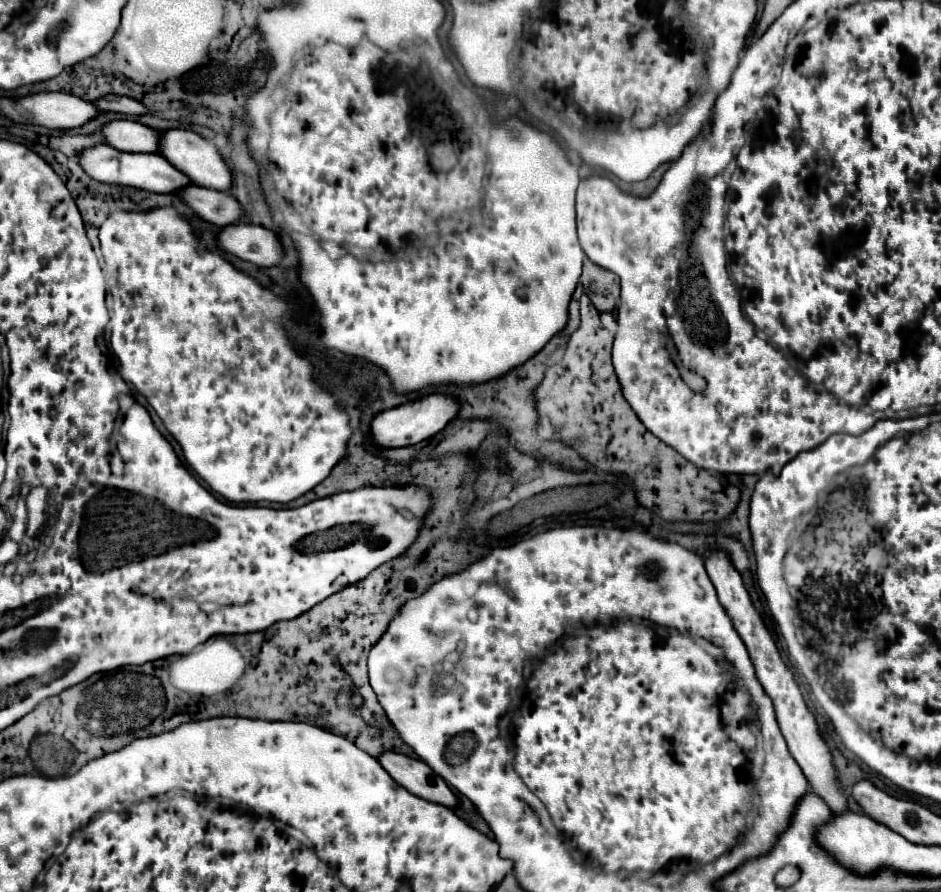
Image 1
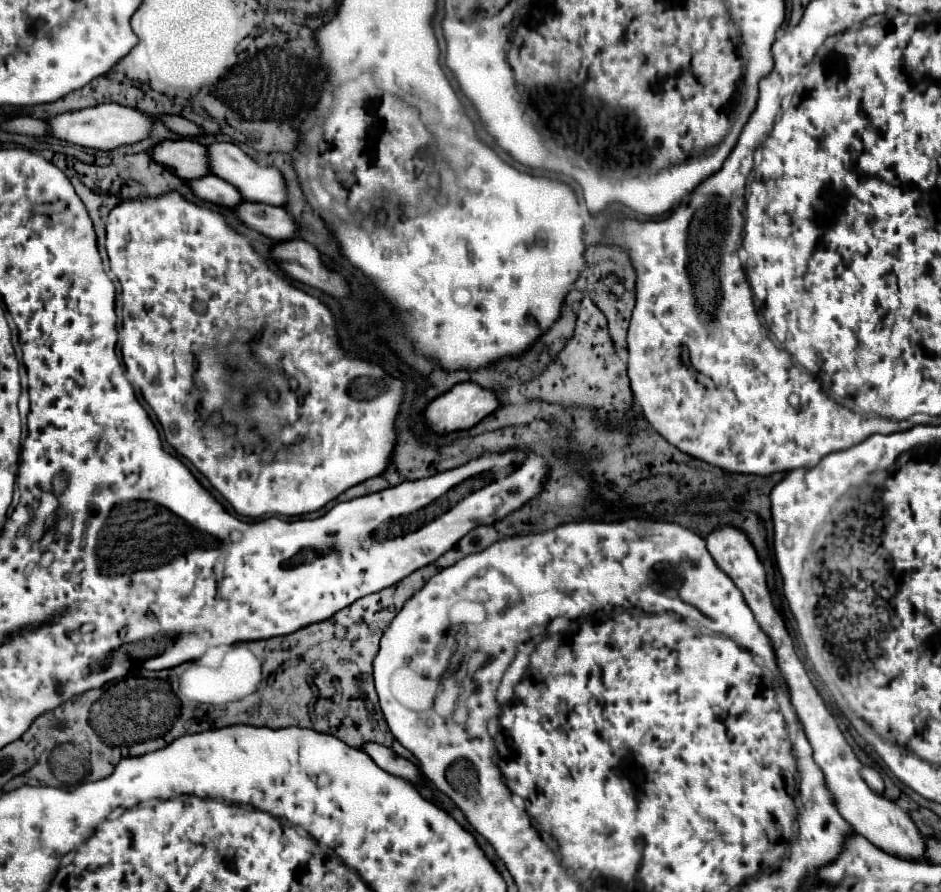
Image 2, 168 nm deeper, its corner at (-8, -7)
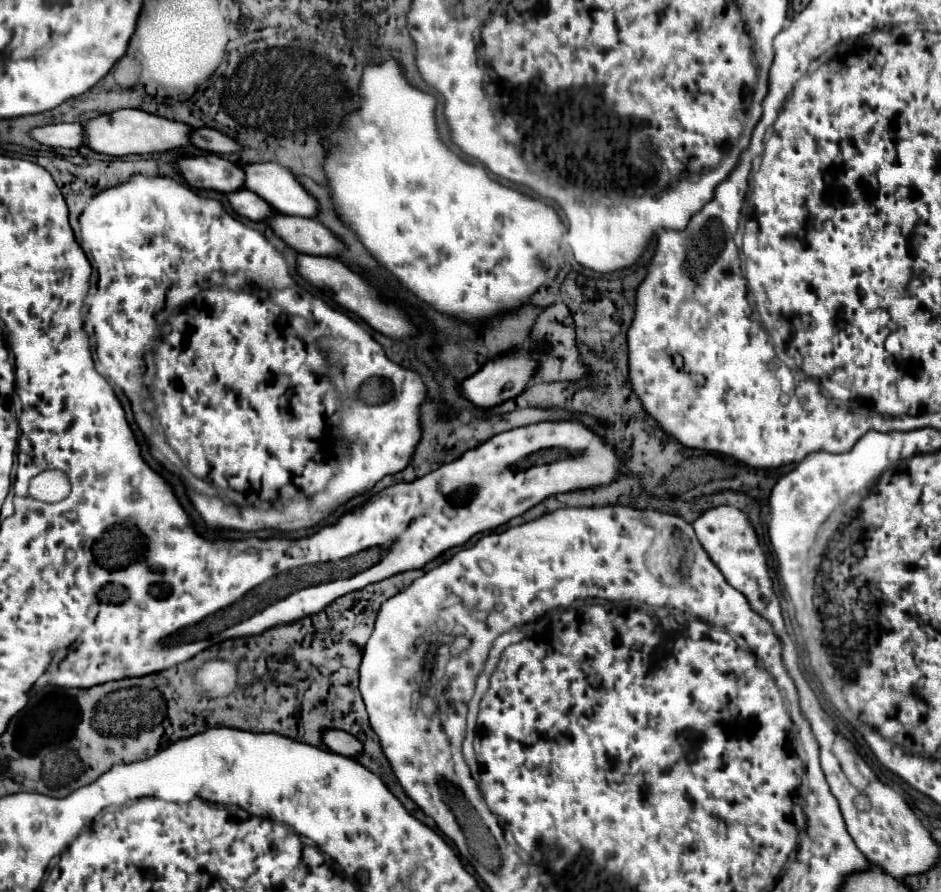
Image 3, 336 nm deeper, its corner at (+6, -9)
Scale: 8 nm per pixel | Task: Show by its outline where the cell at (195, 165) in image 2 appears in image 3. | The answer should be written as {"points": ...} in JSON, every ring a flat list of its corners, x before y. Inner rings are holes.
{"points":[[217,154,207,156,181,156,177,160,181,178,193,188,235,192,243,188,243,170,239,164,229,162]]}

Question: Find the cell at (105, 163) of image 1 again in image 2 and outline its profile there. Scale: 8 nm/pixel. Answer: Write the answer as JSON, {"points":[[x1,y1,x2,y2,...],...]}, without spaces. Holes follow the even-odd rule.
{"points":[[211,176,211,178,199,178,199,182,189,182,189,186,193,188,193,192,213,204,219,206,239,206,245,202,245,198,241,196,239,190,235,190,233,184,221,180,219,176]]}

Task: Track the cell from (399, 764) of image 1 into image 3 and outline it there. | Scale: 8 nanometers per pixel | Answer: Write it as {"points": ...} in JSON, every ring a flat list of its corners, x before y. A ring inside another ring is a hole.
{"points":[[327,730,323,734,323,742,329,750,341,754,341,756,347,756,347,758,357,758,361,752,363,752,363,744,355,738,355,736,349,736,347,732,341,732,341,730]]}

